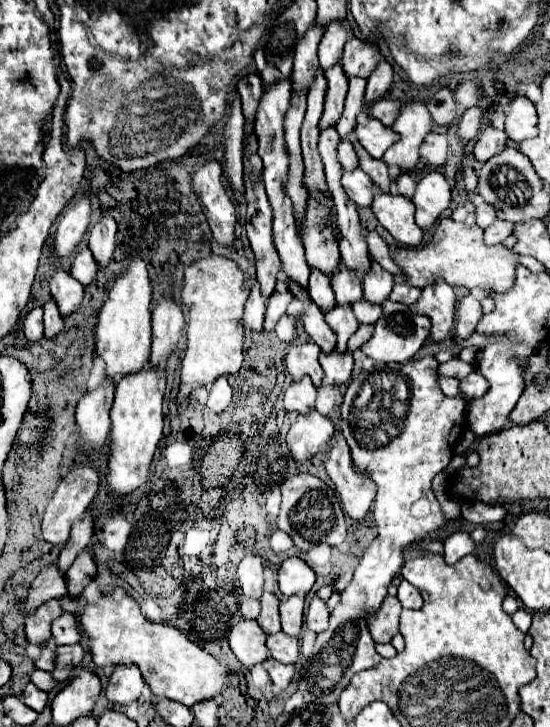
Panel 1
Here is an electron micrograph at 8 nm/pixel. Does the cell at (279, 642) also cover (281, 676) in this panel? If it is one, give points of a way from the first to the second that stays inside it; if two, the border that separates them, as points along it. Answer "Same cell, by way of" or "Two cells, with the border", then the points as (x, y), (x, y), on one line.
Two cells, with the border (270, 655), (274, 659), (276, 659), (276, 661), (280, 661), (280, 663), (297, 665)

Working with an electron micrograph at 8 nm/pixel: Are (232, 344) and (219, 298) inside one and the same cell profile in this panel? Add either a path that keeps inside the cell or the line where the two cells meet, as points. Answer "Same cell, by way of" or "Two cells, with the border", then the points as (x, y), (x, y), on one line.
Same cell, by way of (219, 321)

